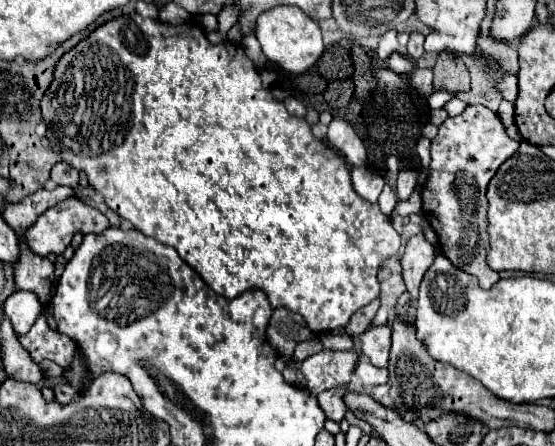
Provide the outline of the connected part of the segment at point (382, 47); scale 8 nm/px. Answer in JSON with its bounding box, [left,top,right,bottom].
[377,31,403,61]

